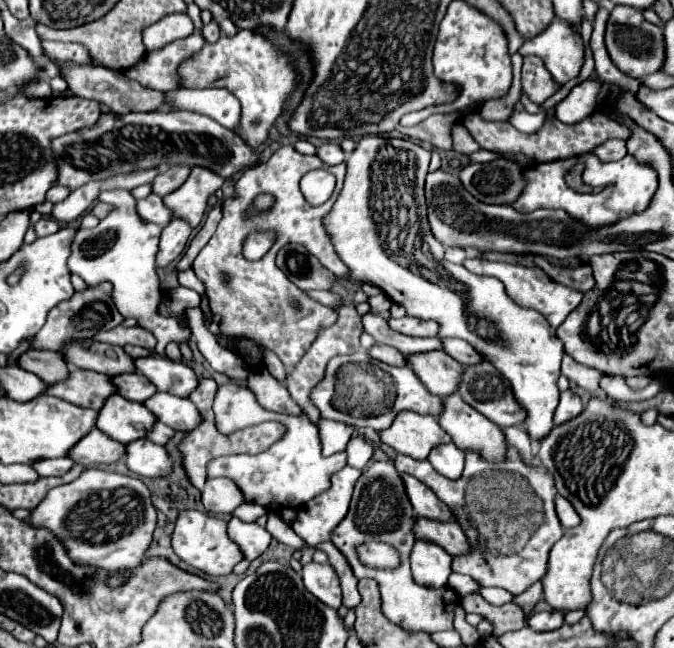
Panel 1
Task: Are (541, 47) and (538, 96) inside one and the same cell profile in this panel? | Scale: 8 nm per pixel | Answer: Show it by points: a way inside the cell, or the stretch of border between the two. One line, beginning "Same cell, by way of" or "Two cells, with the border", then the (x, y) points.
Two cells, with the border (523, 58), (533, 55), (542, 59), (544, 67), (550, 72), (556, 83), (559, 83), (561, 86)

